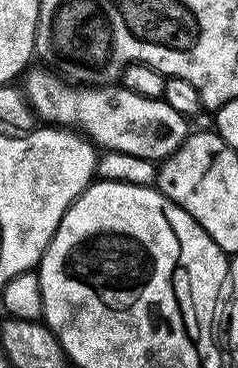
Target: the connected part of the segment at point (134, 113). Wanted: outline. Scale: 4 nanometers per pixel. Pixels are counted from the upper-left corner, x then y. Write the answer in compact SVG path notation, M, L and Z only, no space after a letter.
M46 76L43 80L34 80L30 84L30 88L28 87L28 99L37 115L39 117L42 116L43 121L49 122L54 126L65 126L71 130L77 130L83 134L85 134L99 149L109 150L111 152L123 152L124 154L136 155L137 158L148 159L153 162L161 162L169 158L179 147L181 147L182 143L185 142L187 136L190 135L192 128L191 125L188 126L187 117L180 115L176 110L172 110L172 106L168 106L164 99L155 98L152 96L141 96L140 94L136 94L132 90L128 90L125 86L117 86L118 88L106 88L110 86L98 86L93 90L82 90L86 92L69 92L68 89L65 88L64 85L61 84L58 80L53 80L52 77Z

